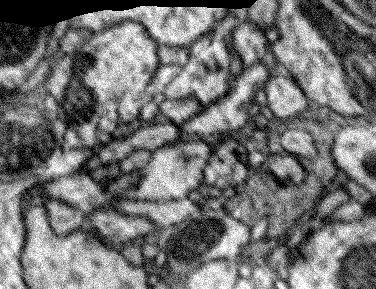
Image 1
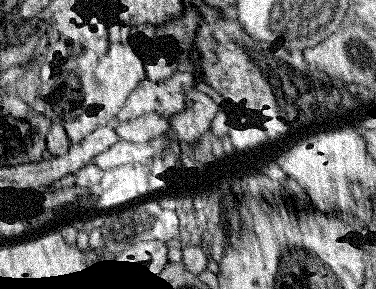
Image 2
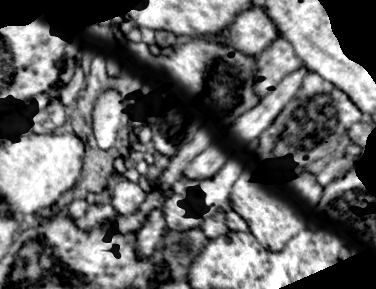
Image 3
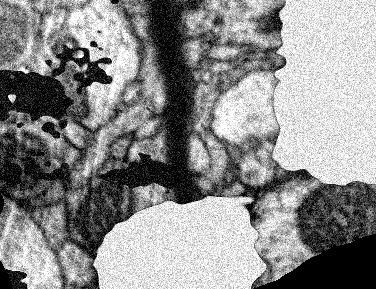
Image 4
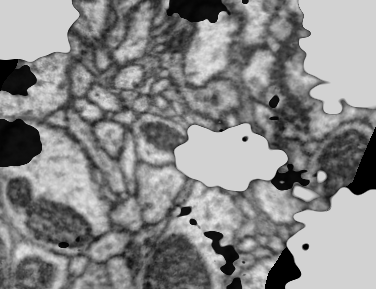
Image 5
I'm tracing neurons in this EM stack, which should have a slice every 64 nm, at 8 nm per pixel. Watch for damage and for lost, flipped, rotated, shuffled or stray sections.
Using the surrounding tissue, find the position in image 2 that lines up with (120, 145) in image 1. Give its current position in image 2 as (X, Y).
(72, 169)

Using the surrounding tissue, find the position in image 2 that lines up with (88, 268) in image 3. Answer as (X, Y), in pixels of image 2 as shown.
(265, 78)

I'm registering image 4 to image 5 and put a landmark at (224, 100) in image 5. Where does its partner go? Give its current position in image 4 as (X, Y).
(205, 168)

